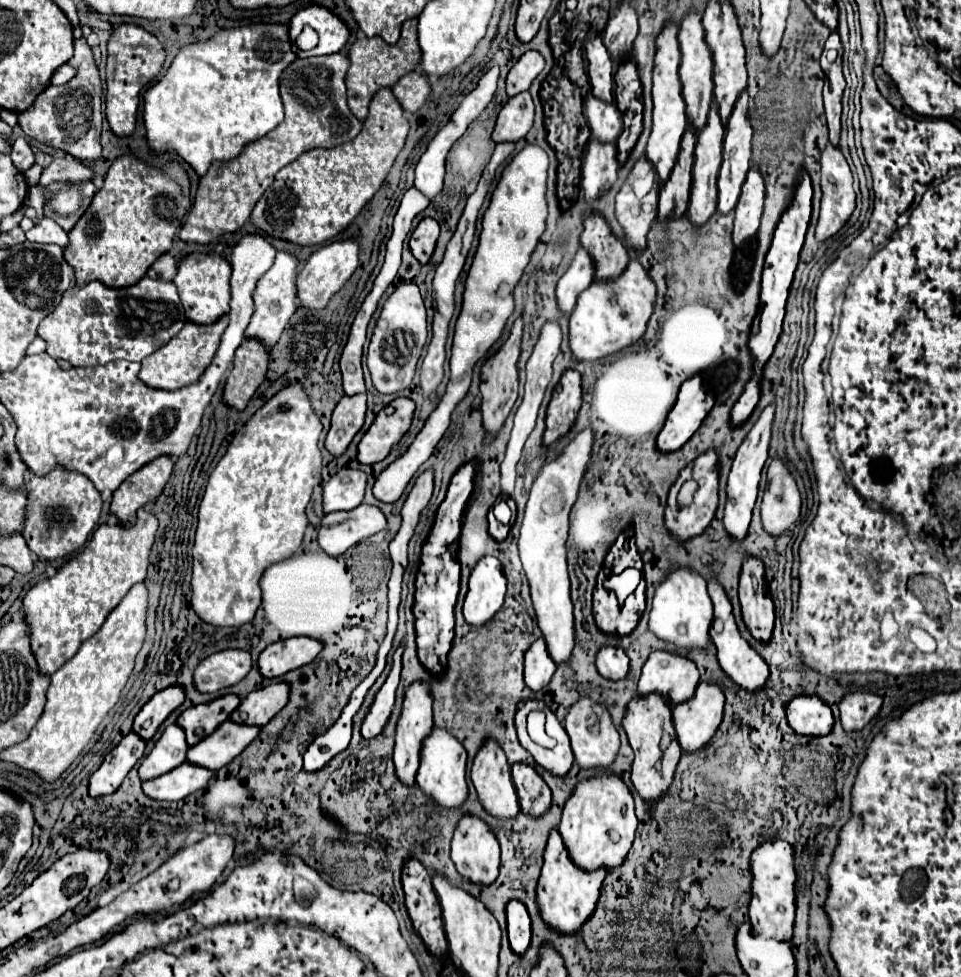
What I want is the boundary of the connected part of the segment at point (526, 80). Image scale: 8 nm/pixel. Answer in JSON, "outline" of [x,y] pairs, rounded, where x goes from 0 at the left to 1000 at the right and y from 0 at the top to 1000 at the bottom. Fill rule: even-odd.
{"outline":[[[559,52],[544,54],[528,77],[528,97],[534,99],[542,93],[548,93],[555,81],[565,73],[565,69],[567,69],[567,60],[563,54]]]}

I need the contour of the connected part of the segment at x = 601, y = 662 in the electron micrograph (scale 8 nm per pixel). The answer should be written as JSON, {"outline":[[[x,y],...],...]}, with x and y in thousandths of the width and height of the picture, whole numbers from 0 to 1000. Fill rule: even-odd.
{"outline":[[[630,660],[623,664],[621,675],[619,675],[621,687],[630,693],[630,695],[650,695],[652,687],[655,687],[655,672],[646,662],[638,662],[638,660]]]}

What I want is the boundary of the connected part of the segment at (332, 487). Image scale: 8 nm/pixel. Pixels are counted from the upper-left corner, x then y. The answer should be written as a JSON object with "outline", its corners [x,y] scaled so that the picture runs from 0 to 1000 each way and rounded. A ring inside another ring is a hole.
{"outline":[[[355,480],[336,496],[336,523],[365,523],[378,513],[382,486],[374,480]]]}

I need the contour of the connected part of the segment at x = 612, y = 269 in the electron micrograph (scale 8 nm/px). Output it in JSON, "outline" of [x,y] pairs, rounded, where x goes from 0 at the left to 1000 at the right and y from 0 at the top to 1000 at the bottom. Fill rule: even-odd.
{"outline":[[[607,218],[607,238],[605,251],[617,261],[621,271],[619,286],[636,286],[642,284],[650,271],[655,269],[655,261],[650,251],[638,241],[634,228],[625,218]]]}

